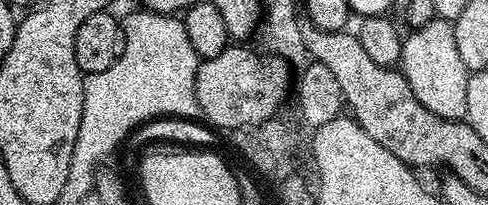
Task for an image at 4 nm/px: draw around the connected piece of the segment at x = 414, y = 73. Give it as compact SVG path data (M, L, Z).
M436 18L429 25L414 28L403 40L403 52L398 61L403 75L413 89L413 97L437 113L437 117L462 120L467 114L465 89L467 88L468 70L461 53L457 50L457 41L453 41L453 26L448 20Z

